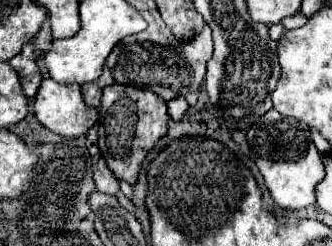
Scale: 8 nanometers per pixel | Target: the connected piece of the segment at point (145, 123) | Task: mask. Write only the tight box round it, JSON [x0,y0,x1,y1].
[97,83,167,185]

